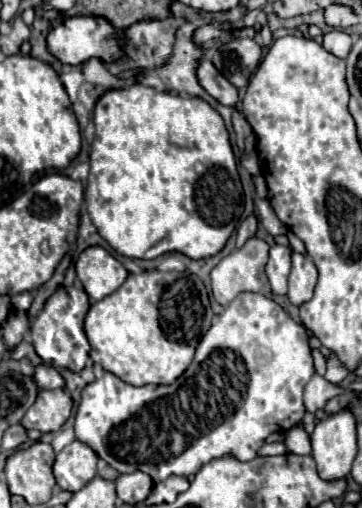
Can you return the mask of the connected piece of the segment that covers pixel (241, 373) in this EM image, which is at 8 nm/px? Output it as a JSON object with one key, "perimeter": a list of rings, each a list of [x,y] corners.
{"perimeter":[[[242,292],[238,294],[226,308],[224,312],[218,316],[218,320],[210,326],[210,330],[202,336],[202,340],[196,346],[196,356],[192,360],[192,364],[188,366],[188,370],[170,386],[156,386],[156,384],[148,384],[148,386],[130,386],[126,382],[122,382],[118,376],[106,372],[100,380],[94,380],[92,384],[88,384],[82,390],[82,400],[76,412],[76,438],[84,444],[88,444],[102,460],[106,460],[114,470],[126,474],[126,472],[136,472],[142,470],[146,474],[152,476],[154,482],[162,482],[168,476],[176,474],[176,476],[190,476],[196,474],[206,462],[214,460],[214,458],[222,458],[222,456],[232,456],[238,458],[240,462],[248,462],[252,458],[256,458],[256,452],[260,450],[260,446],[264,444],[264,440],[274,434],[274,432],[286,432],[290,428],[294,428],[296,424],[302,422],[306,408],[302,402],[302,394],[304,394],[304,386],[308,384],[308,380],[314,374],[314,362],[312,362],[312,352],[308,348],[308,332],[304,326],[296,324],[284,310],[280,304],[276,304],[272,298],[264,296],[264,294],[254,294],[254,292]]]}

